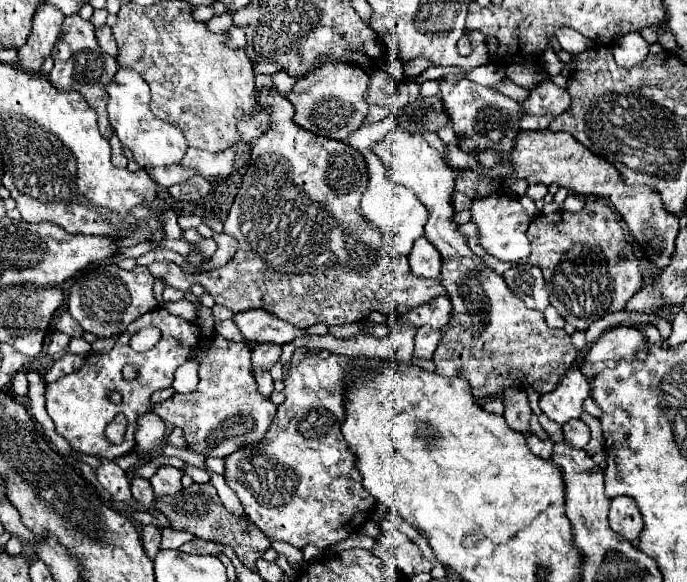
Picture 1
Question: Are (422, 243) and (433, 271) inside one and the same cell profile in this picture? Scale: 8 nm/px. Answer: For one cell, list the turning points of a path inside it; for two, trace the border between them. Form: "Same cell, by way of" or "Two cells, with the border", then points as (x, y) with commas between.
Same cell, by way of (434, 260)

